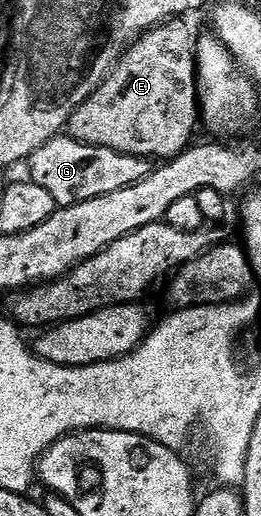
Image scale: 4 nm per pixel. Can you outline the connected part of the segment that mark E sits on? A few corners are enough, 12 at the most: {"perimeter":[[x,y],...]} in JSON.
{"perimeter":[[167,20],[69,135],[169,162],[200,124],[198,41]]}

